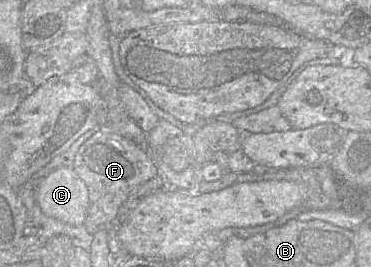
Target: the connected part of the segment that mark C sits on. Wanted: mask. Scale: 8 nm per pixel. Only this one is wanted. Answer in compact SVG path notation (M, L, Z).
M60 167L37 180L36 202L43 214L72 226L84 225L89 208L85 182L69 167Z

